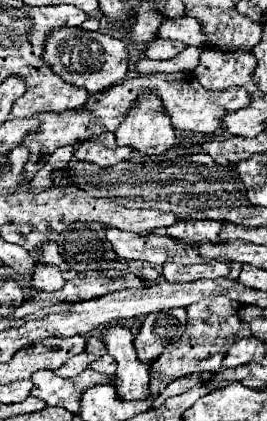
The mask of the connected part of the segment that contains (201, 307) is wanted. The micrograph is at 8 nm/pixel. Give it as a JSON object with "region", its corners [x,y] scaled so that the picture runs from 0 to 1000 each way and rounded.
{"region":[[[790,703],[775,713],[745,713],[745,717],[715,722],[715,732],[700,732],[700,779],[693,779],[678,808],[625,817],[625,831],[610,831],[596,855],[581,855],[581,865],[558,869],[558,898],[566,898],[558,903],[558,936],[566,941],[588,941],[633,907],[648,907],[648,903],[663,903],[678,893],[753,888],[753,884],[790,884],[790,888],[820,884],[820,874],[835,865],[835,846],[850,841],[850,827],[865,827],[865,817],[880,817],[880,808],[940,798],[933,770],[918,770],[888,751],[880,732],[895,732],[895,717],[880,717],[880,713],[850,708],[850,703]]]}

